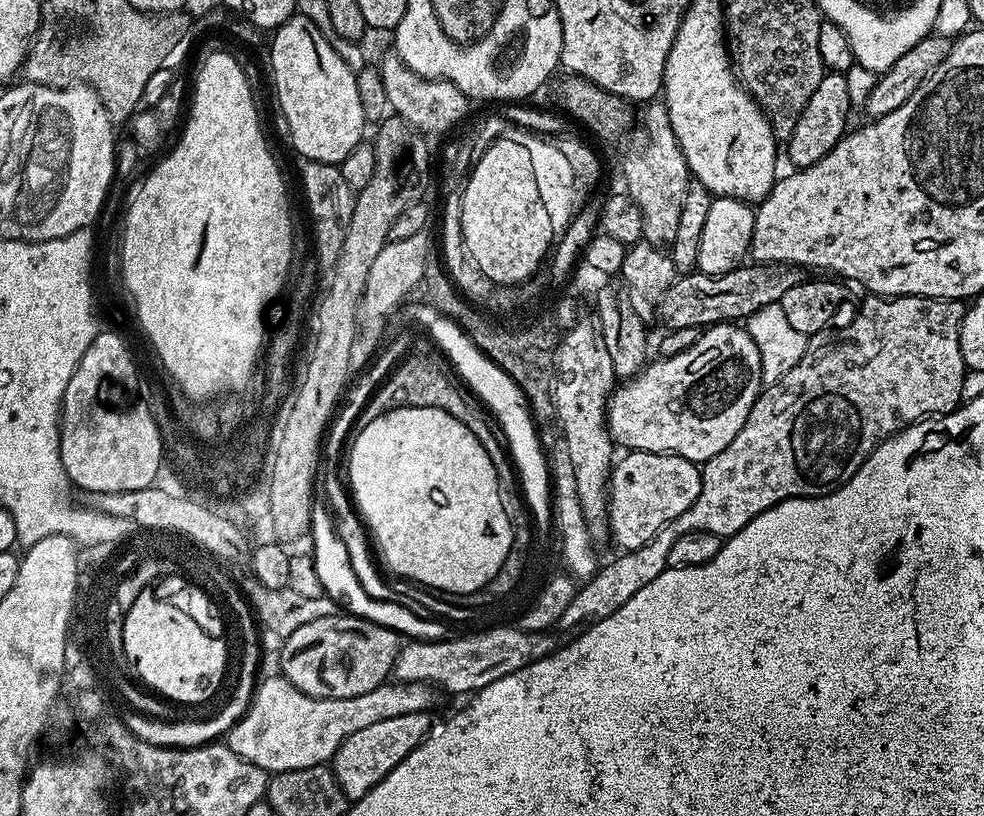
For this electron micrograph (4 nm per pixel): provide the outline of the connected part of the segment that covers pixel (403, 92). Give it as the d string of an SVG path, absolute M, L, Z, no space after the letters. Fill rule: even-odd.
M395 54L382 57L378 61L378 67L382 86L386 90L386 95L390 97L393 113L415 128L417 132L432 138L450 131L455 124L460 126L465 123L464 115L468 112L470 97L462 90L458 90L458 86L454 86L448 80L431 80L420 76L406 67Z

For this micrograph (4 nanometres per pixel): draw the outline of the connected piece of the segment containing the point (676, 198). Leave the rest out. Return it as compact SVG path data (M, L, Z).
M652 102L644 112L644 121L637 123L627 133L624 144L624 157L620 160L620 168L624 171L623 191L635 202L642 214L644 223L643 239L649 244L670 246L674 242L674 234L678 231L678 218L682 214L682 201L686 199L686 186L690 179L688 163L678 146L678 138L670 126L670 114L662 102Z

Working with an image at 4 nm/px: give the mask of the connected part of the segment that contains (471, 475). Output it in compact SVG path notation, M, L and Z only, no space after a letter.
M430 406L390 410L386 414L374 418L374 422L370 422L370 426L366 426L366 430L355 433L351 438L353 439L352 449L348 452L349 481L347 480L350 485L350 495L375 547L376 544L380 547L380 552L384 555L389 570L405 576L408 580L417 580L420 586L428 590L435 590L440 594L453 592L456 596L468 596L471 592L478 591L479 588L487 589L492 583L494 574L498 574L498 570L502 570L502 562L506 562L506 554L510 554L512 528L498 496L498 474L494 470L494 462L490 462L490 454L486 454L486 450L482 450L482 442L478 442L478 438L474 438L474 434L470 434L470 430L466 430L466 426L462 426L462 422L458 422L458 418L454 418L454 414Z

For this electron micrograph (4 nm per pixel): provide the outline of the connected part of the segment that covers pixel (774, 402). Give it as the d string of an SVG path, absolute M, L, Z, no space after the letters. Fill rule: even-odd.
M871 294L865 295L863 298L865 300L861 302L856 317L849 322L844 337L837 344L828 344L825 348L813 347L798 362L798 366L794 366L794 370L790 370L778 382L767 385L761 391L742 426L742 430L738 430L738 434L734 434L734 442L730 442L730 446L726 446L726 450L714 454L714 458L710 458L702 466L698 498L694 498L690 510L686 510L686 514L678 514L678 518L674 518L666 526L662 526L662 530L658 530L658 534L654 534L654 538L650 538L650 542L646 542L646 546L621 551L617 560L610 561L605 568L604 565L597 567L596 573L577 587L573 601L570 602L570 606L567 607L566 612L560 618L558 623L560 628L577 627L576 629L579 629L585 622L595 622L606 618L610 614L614 614L614 610L618 610L618 606L630 602L630 598L634 598L634 594L638 594L638 590L642 590L642 586L654 582L654 578L658 578L658 574L662 574L665 568L668 567L670 546L674 546L674 542L678 542L678 538L682 538L682 534L687 532L709 532L715 536L727 538L738 530L742 530L742 526L746 526L746 522L750 522L755 516L762 514L762 510L770 510L770 506L774 506L778 502L798 498L799 496L823 496L825 492L832 492L834 489L842 487L846 482L850 482L850 478L854 478L858 466L862 466L862 462L866 462L869 454L889 436L894 436L904 428L909 428L911 424L919 424L922 420L945 416L948 412L960 407L962 403L962 382L966 371L962 358L962 346L960 345L960 324L964 321L965 301L939 300L938 298L926 298L925 296L886 297Z

